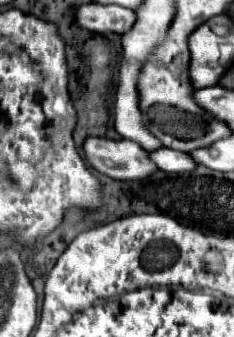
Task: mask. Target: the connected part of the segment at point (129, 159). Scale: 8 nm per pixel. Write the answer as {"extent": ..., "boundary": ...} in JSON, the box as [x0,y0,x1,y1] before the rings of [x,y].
{"extent":[83,137,157,181],"boundary":[[[87,137],[83,153],[91,169],[119,181],[143,179],[157,171],[155,165],[147,161],[147,151],[127,139],[113,141],[107,137]]]}

